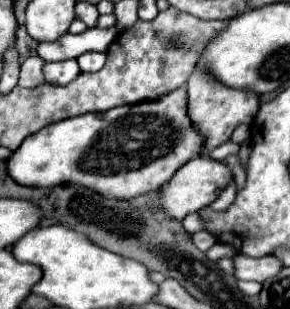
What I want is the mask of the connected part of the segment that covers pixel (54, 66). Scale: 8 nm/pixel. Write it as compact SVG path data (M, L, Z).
M69 59L69 61L59 61L59 63L45 63L43 65L43 75L45 75L45 83L49 85L67 85L69 81L73 81L79 75L79 65L77 61Z

